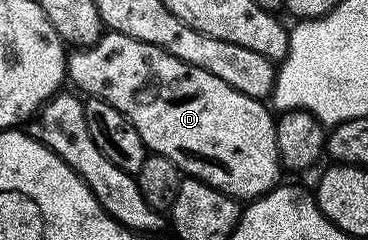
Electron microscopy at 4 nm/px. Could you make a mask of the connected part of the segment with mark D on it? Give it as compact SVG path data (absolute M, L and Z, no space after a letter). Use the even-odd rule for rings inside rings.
M105 32L102 33L101 38L93 46L82 46L74 49L68 55L67 78L70 83L73 81L78 86L78 88L76 87L78 91L86 90L84 92L86 95L102 98L107 104L119 108L119 112L123 112L127 116L127 120L131 120L131 124L135 124L135 132L139 132L139 136L143 136L146 151L167 156L167 160L171 160L171 164L175 164L181 170L182 175L198 178L199 181L206 182L207 185L214 186L216 190L222 190L229 197L238 200L262 198L266 192L276 188L282 181L283 167L279 156L279 148L275 144L277 123L274 111L262 99L247 96L235 88L231 88L231 84L223 84L223 80L219 80L219 76L211 76L211 72L203 72L203 68L195 68L191 64L187 64L183 60L171 56L165 50L160 50L159 47L147 44L143 40L135 40L126 34Z

